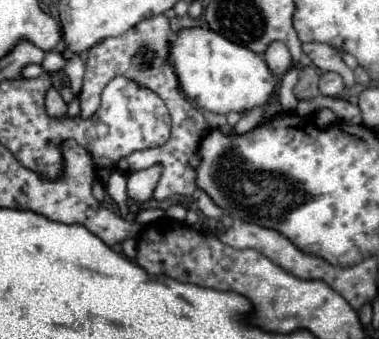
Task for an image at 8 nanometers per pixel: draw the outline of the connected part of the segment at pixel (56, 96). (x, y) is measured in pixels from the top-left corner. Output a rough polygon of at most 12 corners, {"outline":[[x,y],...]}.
{"outline":[[56,89],[46,95],[46,111],[52,117],[66,115],[66,103]]}

